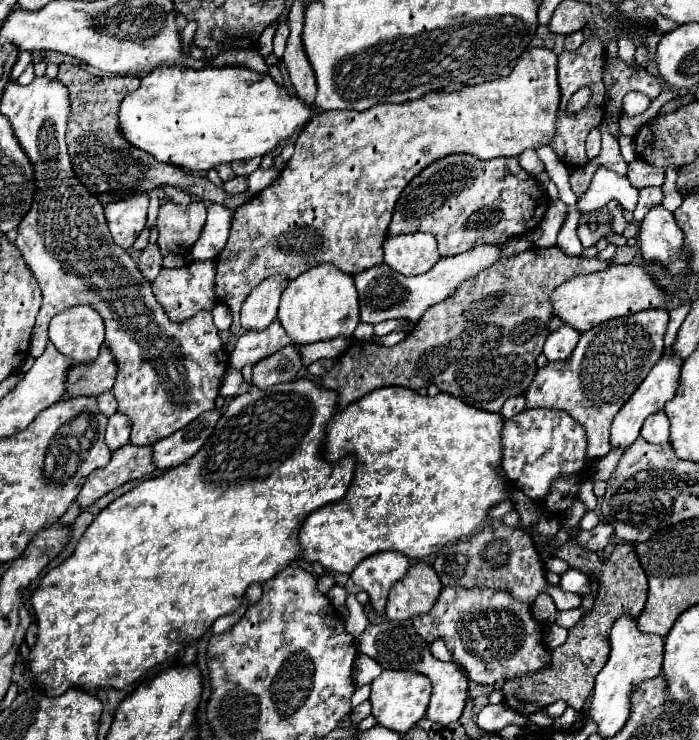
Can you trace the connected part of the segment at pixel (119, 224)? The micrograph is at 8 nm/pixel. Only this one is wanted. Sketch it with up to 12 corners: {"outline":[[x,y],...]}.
{"outline":[[149,194],[111,200],[105,218],[117,246],[133,246]]}

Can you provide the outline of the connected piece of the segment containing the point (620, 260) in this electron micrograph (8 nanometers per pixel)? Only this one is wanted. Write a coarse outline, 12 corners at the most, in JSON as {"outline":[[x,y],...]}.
{"outline":[[621,246],[609,262],[629,264],[635,260],[637,246]]}

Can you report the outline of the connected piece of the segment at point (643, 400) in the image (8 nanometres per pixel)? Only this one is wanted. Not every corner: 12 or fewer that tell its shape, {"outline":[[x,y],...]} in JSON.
{"outline":[[663,354],[619,410],[613,448],[629,448],[643,420],[675,398],[683,360]]}

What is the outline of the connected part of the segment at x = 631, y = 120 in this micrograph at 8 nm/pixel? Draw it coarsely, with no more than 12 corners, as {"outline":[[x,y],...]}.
{"outline":[[659,104],[639,116],[623,114],[619,118],[619,136],[635,136],[659,112]]}

